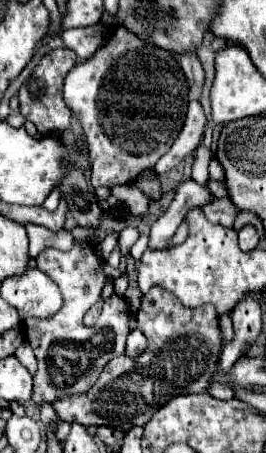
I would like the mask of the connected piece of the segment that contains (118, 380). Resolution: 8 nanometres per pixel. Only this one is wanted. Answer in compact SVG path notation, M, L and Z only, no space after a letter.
M152 287L142 295L136 315L138 329L148 341L146 351L138 359L110 359L88 393L58 399L58 403L54 403L54 411L58 411L62 421L80 423L84 427L108 425L128 431L134 425L146 425L150 415L154 415L154 411L170 399L188 393L204 393L208 389L222 351L218 321L220 317L214 307L202 305L198 309L188 309L174 297L174 293L162 287Z

